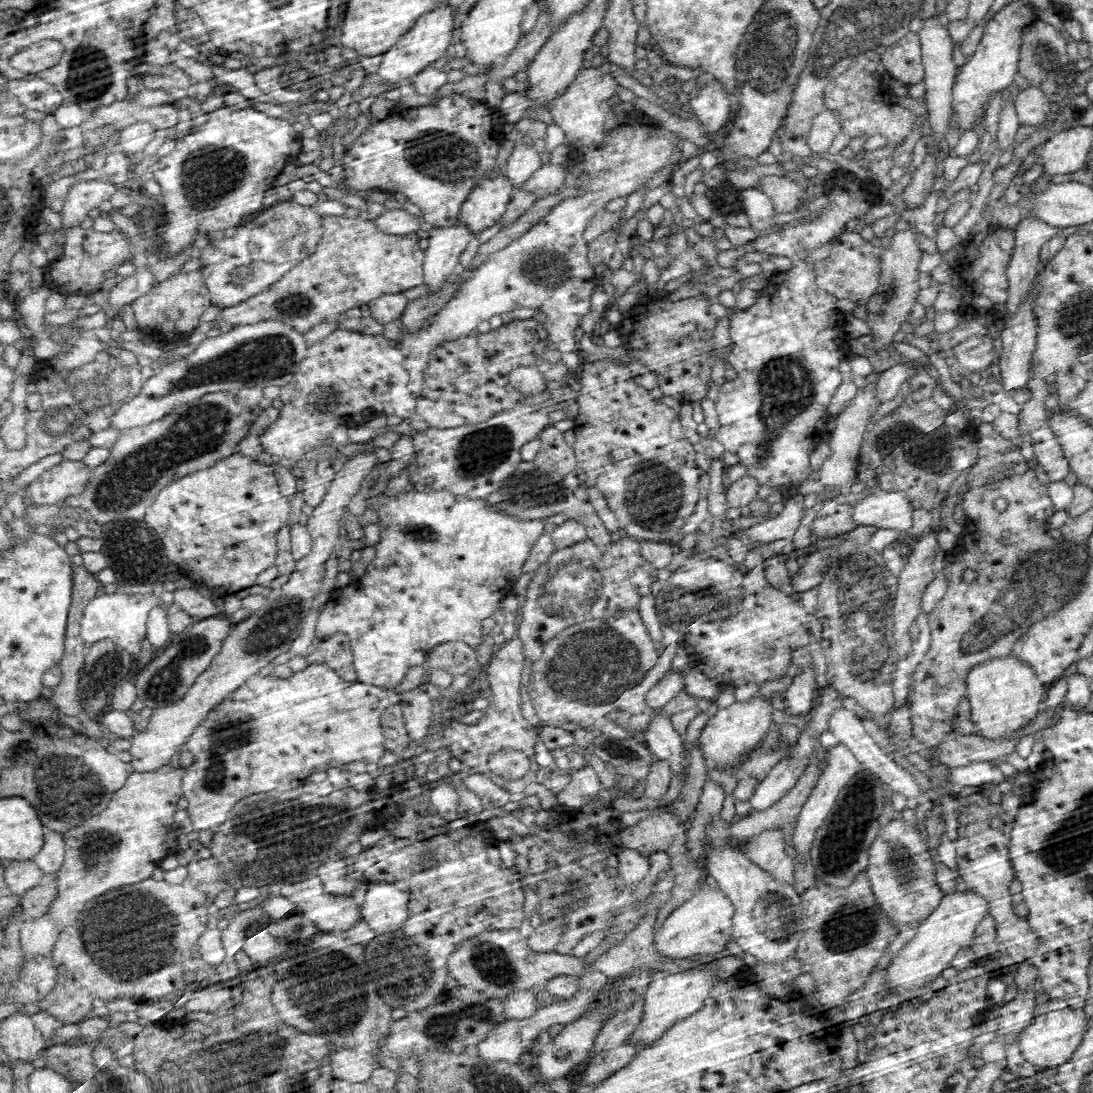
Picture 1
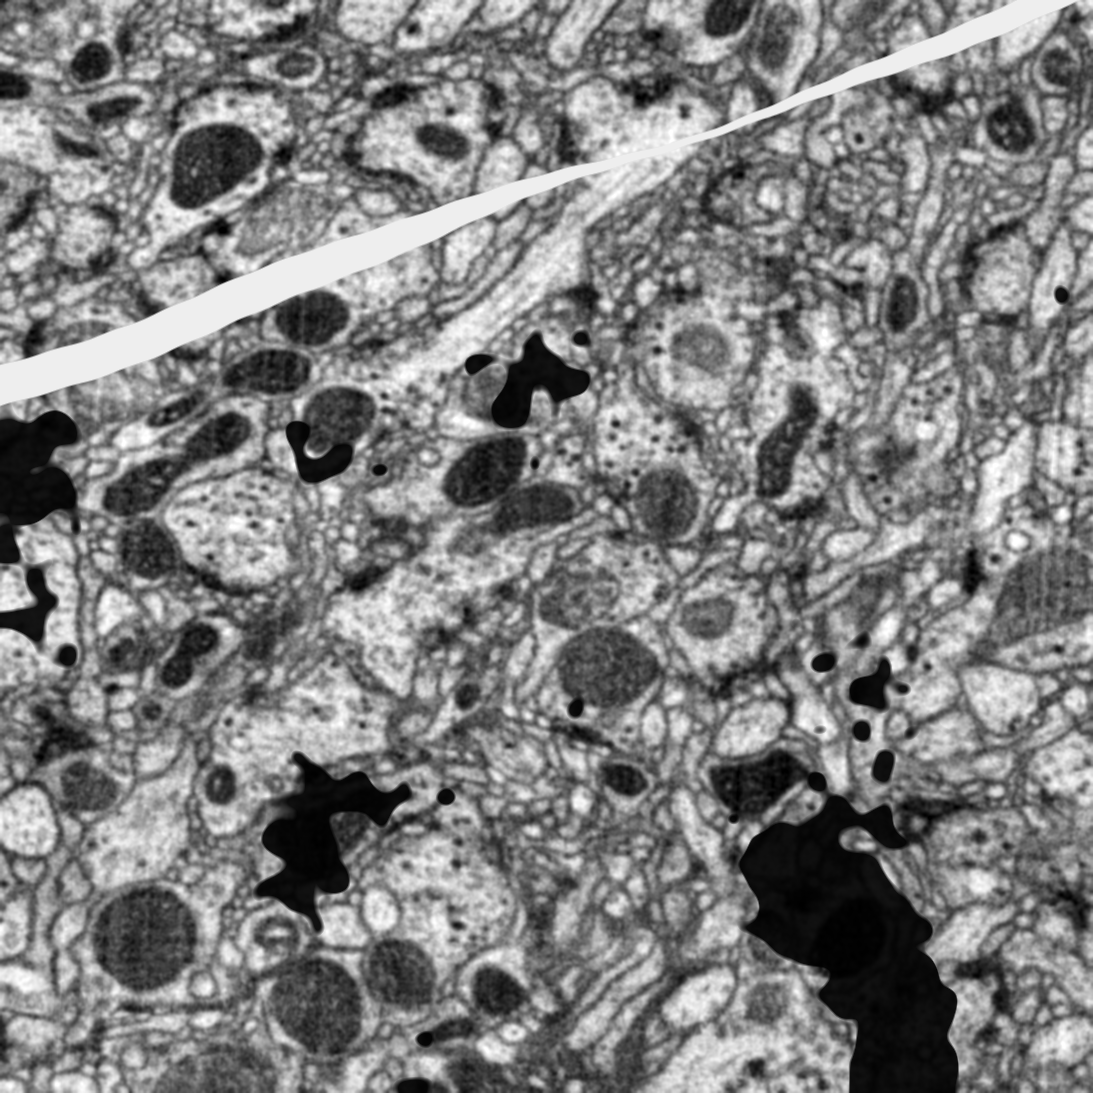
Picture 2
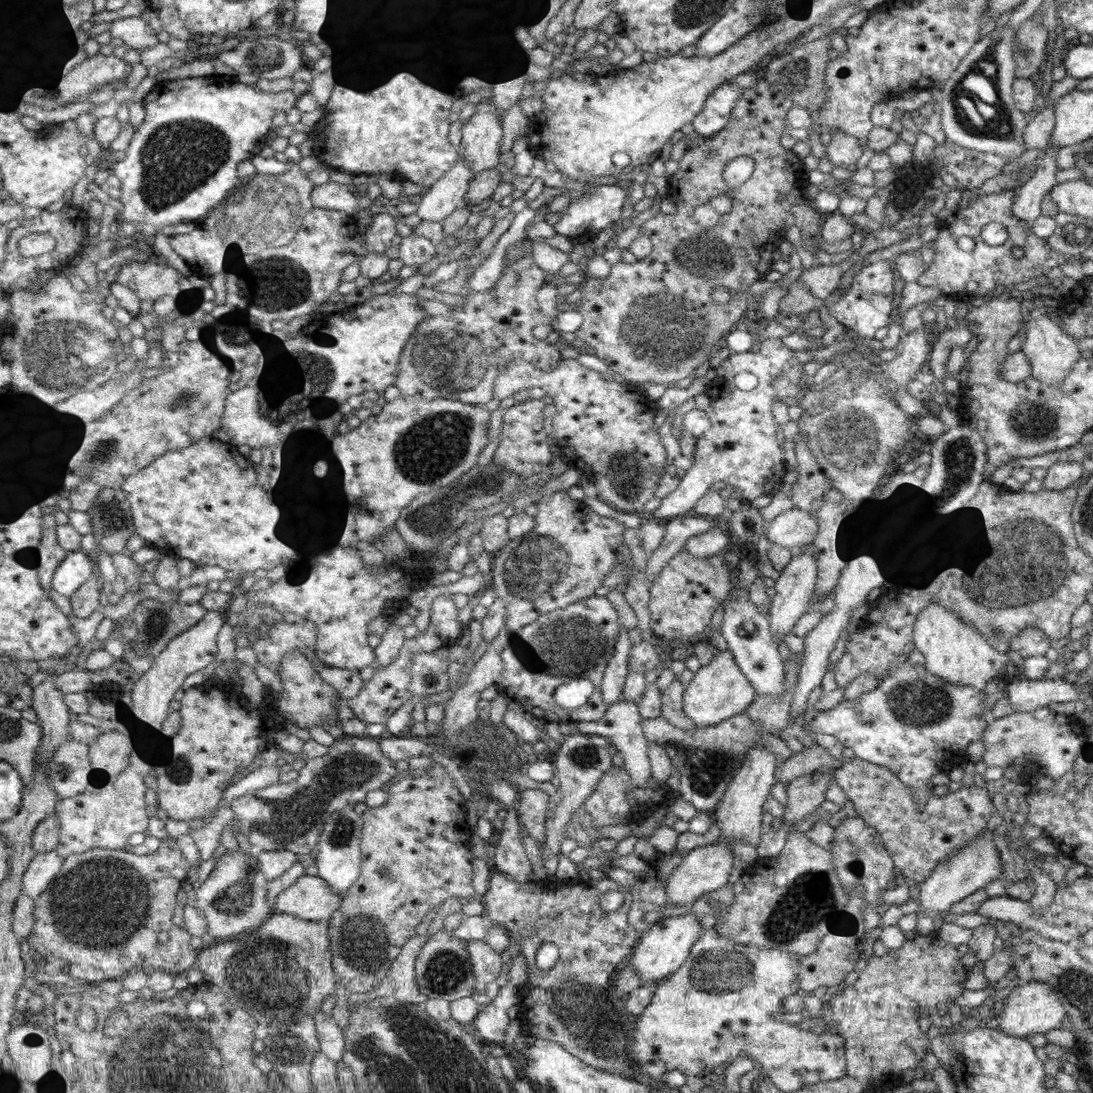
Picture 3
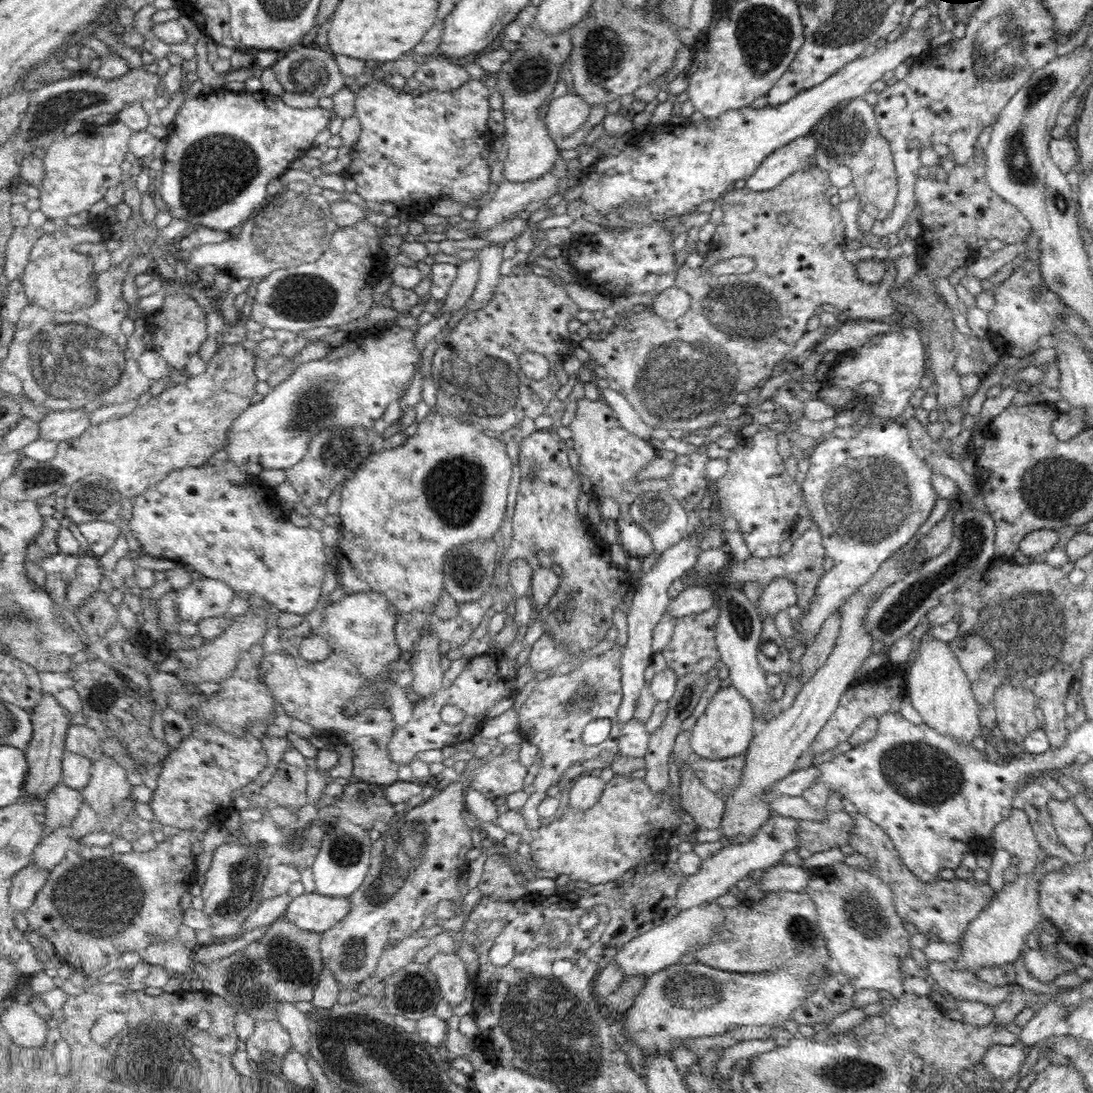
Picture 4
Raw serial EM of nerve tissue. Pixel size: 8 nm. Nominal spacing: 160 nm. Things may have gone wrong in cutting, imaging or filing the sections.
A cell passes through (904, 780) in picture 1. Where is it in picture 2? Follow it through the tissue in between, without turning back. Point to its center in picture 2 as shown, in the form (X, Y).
(811, 713)

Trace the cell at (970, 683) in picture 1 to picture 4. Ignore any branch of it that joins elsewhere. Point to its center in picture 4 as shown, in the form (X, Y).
(938, 690)

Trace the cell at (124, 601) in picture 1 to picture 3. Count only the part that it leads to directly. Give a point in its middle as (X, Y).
(78, 569)

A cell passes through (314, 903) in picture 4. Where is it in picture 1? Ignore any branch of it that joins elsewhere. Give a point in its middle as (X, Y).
(338, 914)

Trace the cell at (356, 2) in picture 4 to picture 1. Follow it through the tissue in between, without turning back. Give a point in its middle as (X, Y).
(388, 0)

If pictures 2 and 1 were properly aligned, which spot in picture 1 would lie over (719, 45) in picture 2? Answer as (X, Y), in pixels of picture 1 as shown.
(711, 55)

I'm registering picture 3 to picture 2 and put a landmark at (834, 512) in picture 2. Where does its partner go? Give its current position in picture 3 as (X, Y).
(793, 486)

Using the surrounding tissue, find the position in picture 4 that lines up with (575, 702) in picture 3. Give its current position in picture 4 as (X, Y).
(586, 747)

